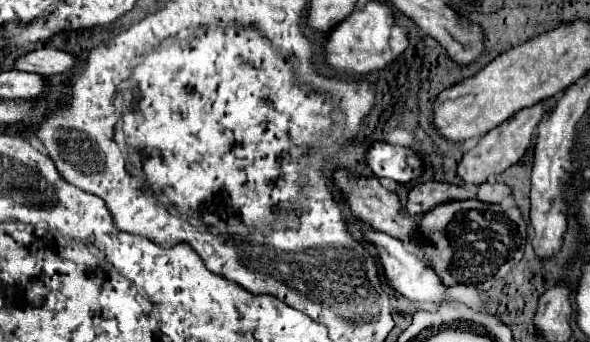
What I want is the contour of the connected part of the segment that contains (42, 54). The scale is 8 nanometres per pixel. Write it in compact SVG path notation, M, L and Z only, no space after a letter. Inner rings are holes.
M40 48L16 60L16 68L24 72L36 72L42 76L54 76L72 70L78 64L78 56L56 48Z

